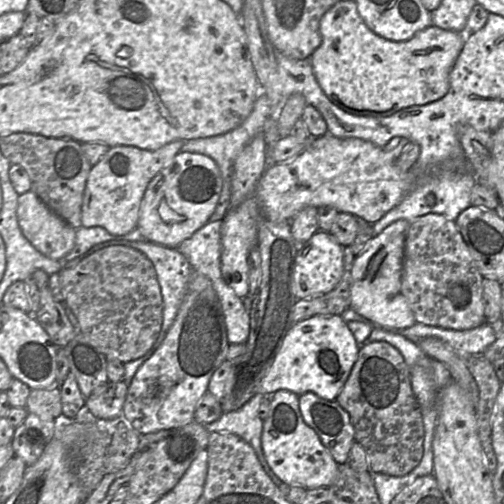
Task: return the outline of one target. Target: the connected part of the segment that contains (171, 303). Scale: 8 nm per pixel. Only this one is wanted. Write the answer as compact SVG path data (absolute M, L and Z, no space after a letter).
M116 239L116 240L110 240L107 242L97 244L94 247L92 247L90 250L88 250L86 253L84 253L83 255L81 255L77 258L74 258L73 260L71 260L69 262L63 261L63 268L68 268L68 267L77 265L81 260L83 260L88 255L92 254L95 251L98 251L99 249L105 248L110 245L125 245L125 246L132 247L132 248L140 251L141 253L143 253L153 263L156 274L157 274L157 280L158 280L158 283L159 283L159 286L161 289L162 299L163 299L162 330L161 330L161 333L160 333L159 337L157 338L156 342L144 356L142 356L136 360L132 360L132 361L124 363L125 374L124 374L123 381L129 386L129 384L131 383L132 378L134 377L137 370L160 347L160 345L162 344L162 342L166 336L167 331L173 324L173 321L177 315L179 307L180 307L182 300L184 298L184 295L186 293L188 280L189 280L189 277L193 270L193 267L190 265L190 263L185 258L185 256L182 253L180 253L177 249L168 248L168 247L165 247L165 246L162 246L159 244L149 242L147 240L128 241L128 240Z

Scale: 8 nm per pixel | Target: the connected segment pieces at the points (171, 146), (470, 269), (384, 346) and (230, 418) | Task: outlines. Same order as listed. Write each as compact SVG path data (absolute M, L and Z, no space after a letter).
M175 140L154 151L134 146L110 147L89 173L82 203L82 227L103 227L117 237L136 229L148 184L181 152L185 141L188 140Z
M428 213L409 222L405 238L401 293L416 323L468 330L486 323L482 299L483 277L454 221Z
M384 341L360 345L357 360L335 400L350 416L354 440L365 450L369 471L404 476L423 457L424 426L413 394L410 368L401 353Z
M274 393L265 395L256 394L239 410L225 414L223 413L218 420L205 426L209 433L231 433L249 443L254 449L266 474L273 483L279 487L282 481L272 471L263 454L261 445L263 421L259 417L259 407L263 398L266 397L271 402L273 396Z

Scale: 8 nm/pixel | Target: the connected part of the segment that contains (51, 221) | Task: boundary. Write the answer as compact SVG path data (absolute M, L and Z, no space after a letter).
M33 191L18 196L17 218L23 235L44 256L60 261L73 249L76 229L45 205Z

